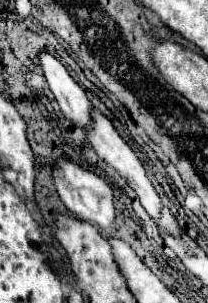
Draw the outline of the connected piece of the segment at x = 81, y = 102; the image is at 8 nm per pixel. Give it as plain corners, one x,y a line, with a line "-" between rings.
43,52
39,58
41,58
43,74
49,82
51,92
55,94
55,100
59,102
63,116
75,126
83,126
87,130
87,126
93,124
93,116
91,116
93,108
85,90
69,76
65,66
49,52

